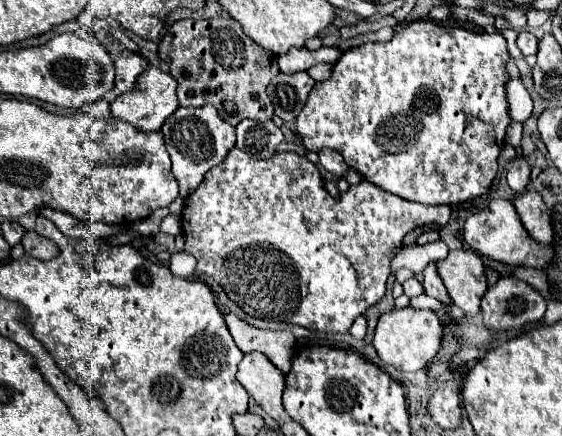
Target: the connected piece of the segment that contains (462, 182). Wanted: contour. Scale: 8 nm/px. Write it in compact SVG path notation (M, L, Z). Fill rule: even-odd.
M415 20L405 30L397 32L389 42L365 42L357 48L351 48L341 54L337 64L333 66L333 74L329 80L317 82L307 98L307 104L303 106L301 114L297 116L297 132L305 144L307 150L319 152L323 148L331 148L339 152L347 166L357 170L365 180L373 182L381 190L387 190L391 194L397 194L411 202L421 204L457 204L471 198L477 198L485 194L497 176L497 156L501 148L505 146L507 126L511 124L509 118L509 102L505 94L505 82L509 80L507 62L509 62L509 50L507 42L499 32L487 34L487 32L471 32L465 28L453 28L453 26L441 26L433 20Z

